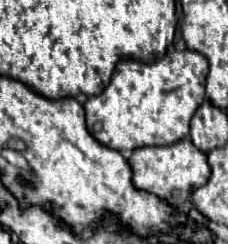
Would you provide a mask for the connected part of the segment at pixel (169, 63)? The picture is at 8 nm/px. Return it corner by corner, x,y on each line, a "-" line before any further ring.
170,48
165,57
155,63
119,61
113,71
111,83
103,89
103,93
89,97
87,103
83,105
87,115
87,129
99,143
117,149
123,155
129,155
133,149
145,145
171,145
179,139
185,139
189,135
189,121
205,99
207,71
209,71
207,59
191,49
177,51

